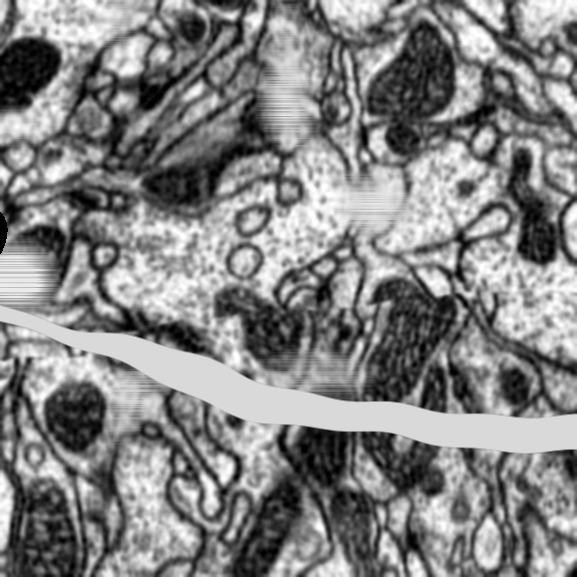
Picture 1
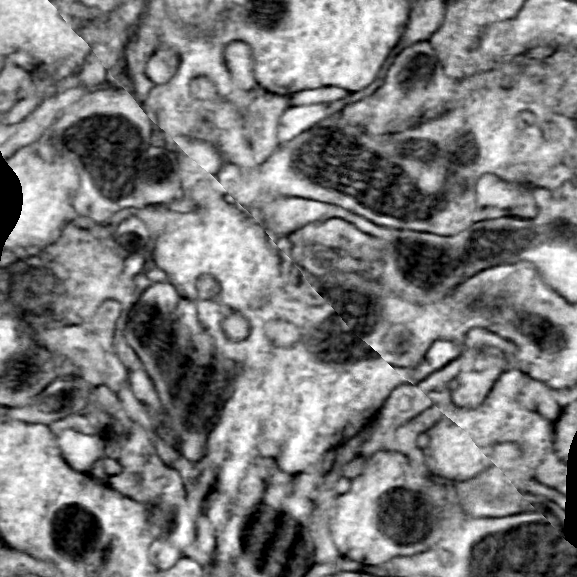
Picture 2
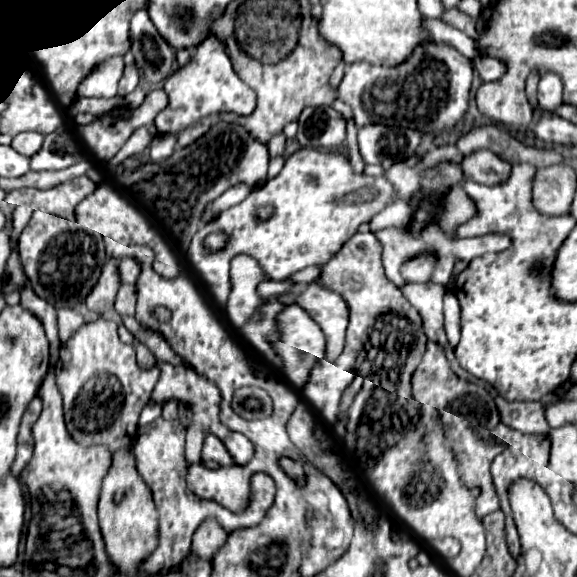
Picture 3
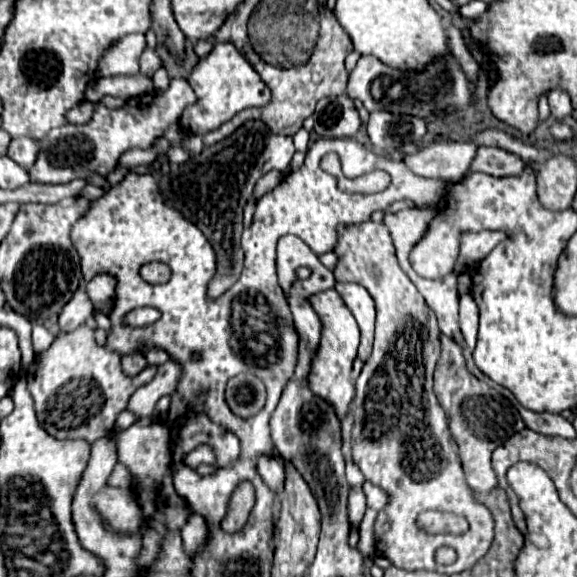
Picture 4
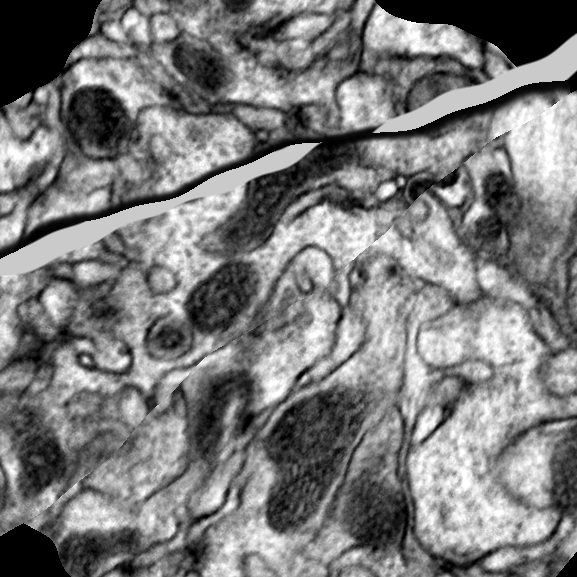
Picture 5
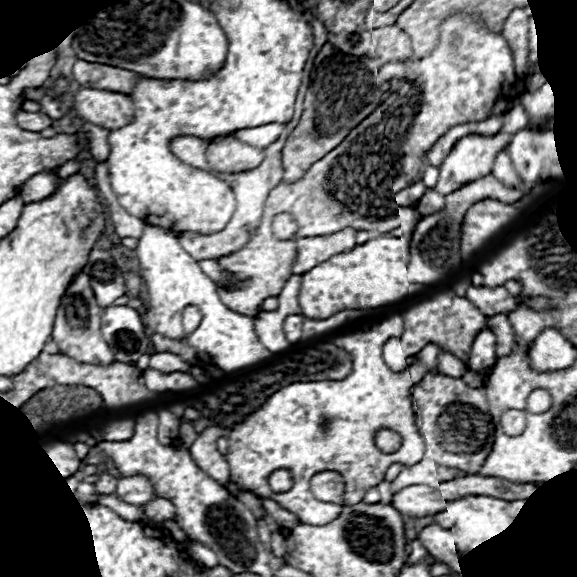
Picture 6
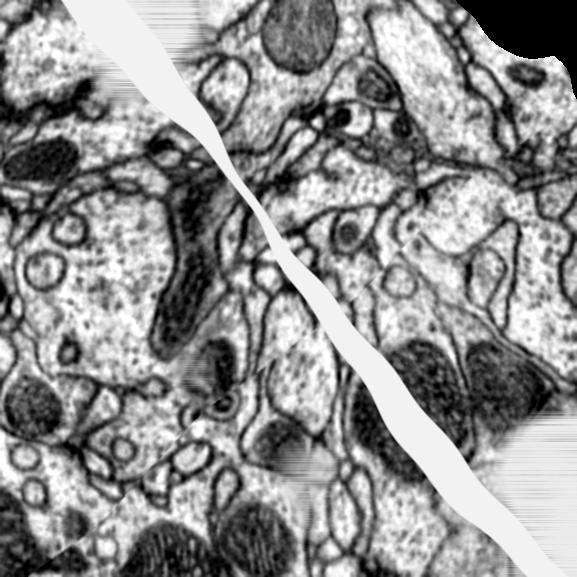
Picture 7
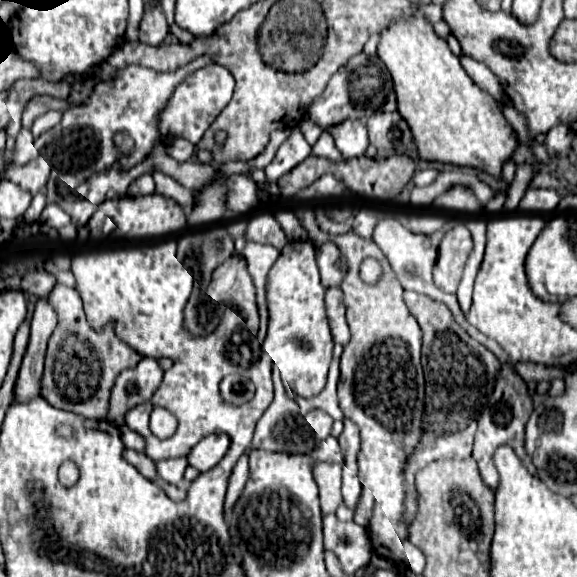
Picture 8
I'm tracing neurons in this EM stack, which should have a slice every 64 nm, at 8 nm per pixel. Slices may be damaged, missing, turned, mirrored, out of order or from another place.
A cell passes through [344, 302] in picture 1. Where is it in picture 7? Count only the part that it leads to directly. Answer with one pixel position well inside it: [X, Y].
[362, 303]

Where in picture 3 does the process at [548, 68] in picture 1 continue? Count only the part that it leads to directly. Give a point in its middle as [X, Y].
[549, 92]

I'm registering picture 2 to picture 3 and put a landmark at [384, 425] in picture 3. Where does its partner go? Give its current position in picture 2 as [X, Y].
[397, 191]

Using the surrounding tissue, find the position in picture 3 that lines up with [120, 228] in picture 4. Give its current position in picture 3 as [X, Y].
[114, 205]

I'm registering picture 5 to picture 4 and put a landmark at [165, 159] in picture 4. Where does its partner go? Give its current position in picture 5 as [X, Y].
[270, 127]

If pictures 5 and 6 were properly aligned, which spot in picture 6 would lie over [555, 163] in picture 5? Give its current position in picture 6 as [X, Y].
[11, 296]

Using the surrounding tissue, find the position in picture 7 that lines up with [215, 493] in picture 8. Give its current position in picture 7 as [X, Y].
[196, 499]

